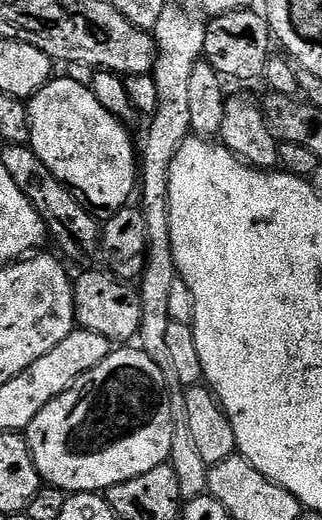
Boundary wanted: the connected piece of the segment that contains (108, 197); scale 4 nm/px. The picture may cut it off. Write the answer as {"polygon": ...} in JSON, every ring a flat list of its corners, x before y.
{"polygon":[[60,75,28,98,27,104,30,144,47,171,94,210,126,208,129,196,134,196,139,185,139,149,133,146,132,135,121,126,122,118,108,113,86,82,84,85,73,77]]}

